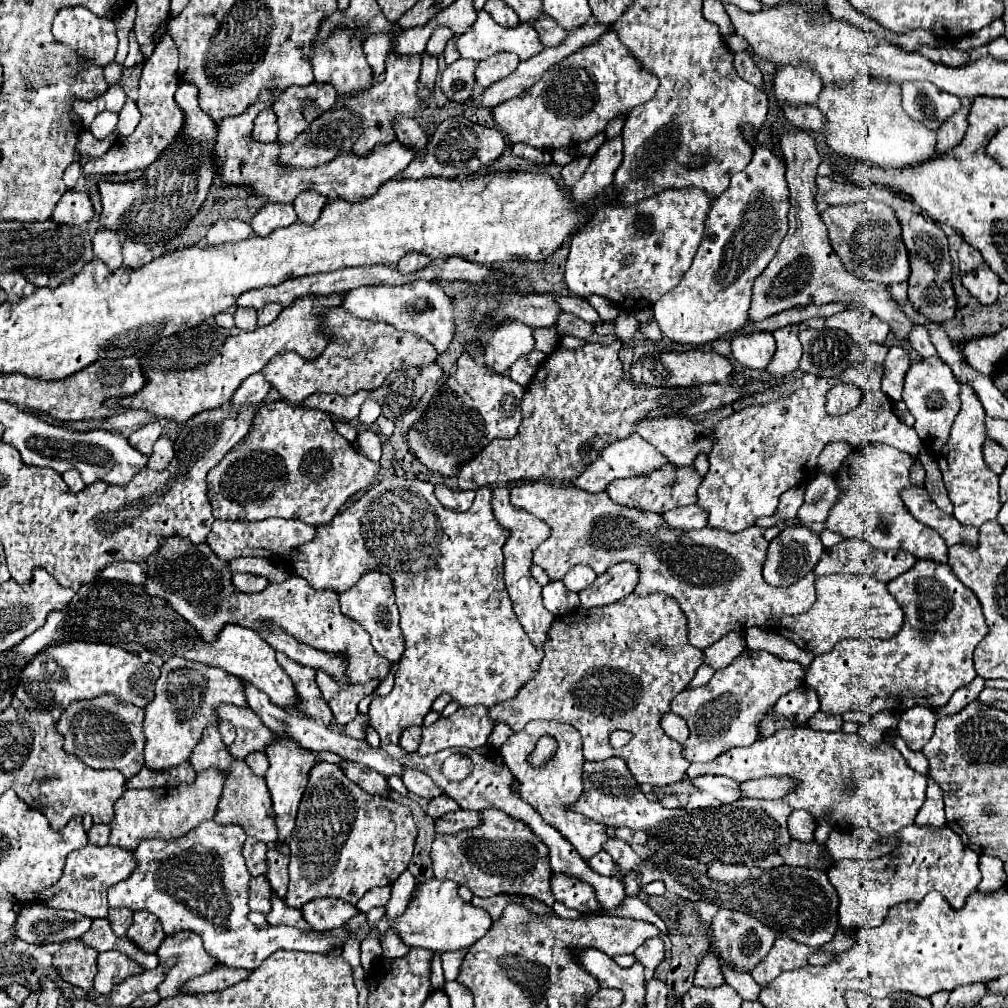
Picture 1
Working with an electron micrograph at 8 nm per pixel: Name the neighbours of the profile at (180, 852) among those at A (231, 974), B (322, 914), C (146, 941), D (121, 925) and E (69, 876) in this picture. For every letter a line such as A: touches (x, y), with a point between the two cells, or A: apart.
A: touches (234, 967)
B: touches (325, 930)
C: touches (156, 918)
D: touches (123, 906)
E: touches (121, 880)

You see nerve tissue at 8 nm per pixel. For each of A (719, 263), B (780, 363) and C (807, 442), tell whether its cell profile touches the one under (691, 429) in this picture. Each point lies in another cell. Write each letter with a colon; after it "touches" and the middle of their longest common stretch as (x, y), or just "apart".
A: apart
B: apart
C: touches (714, 442)

